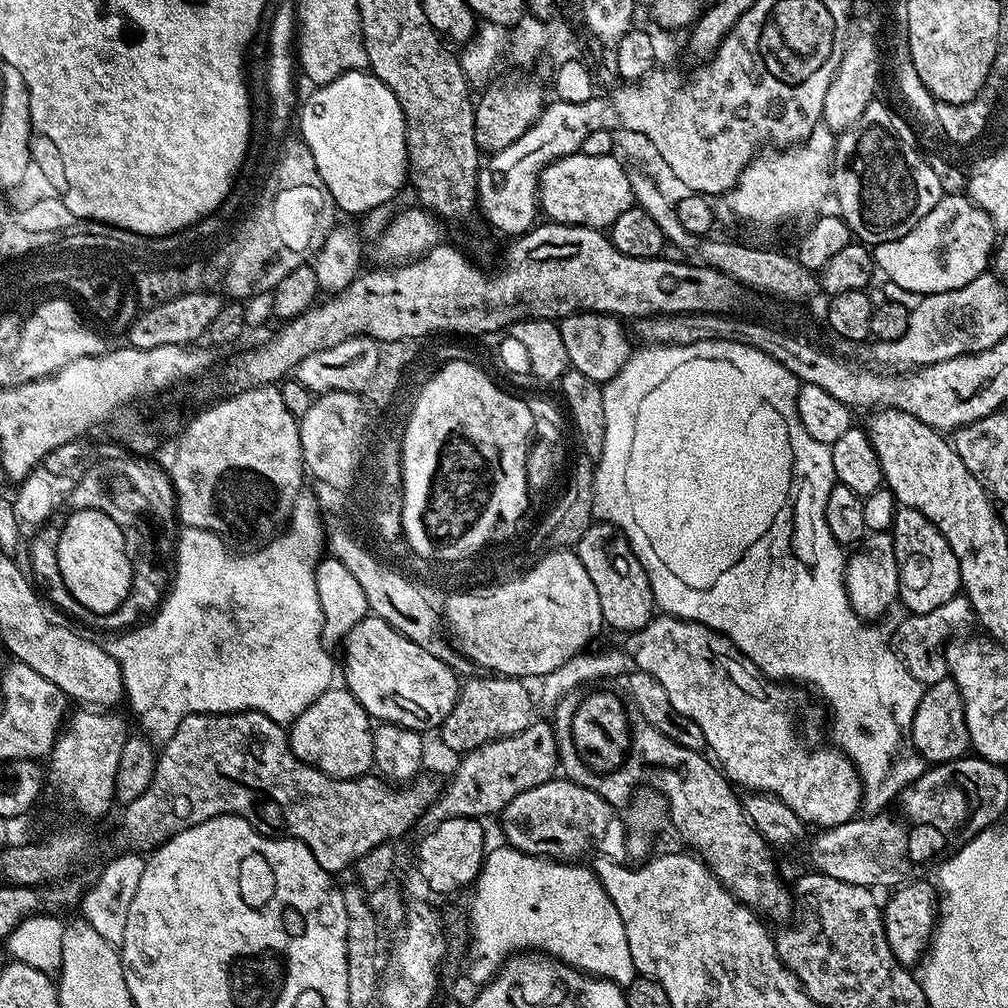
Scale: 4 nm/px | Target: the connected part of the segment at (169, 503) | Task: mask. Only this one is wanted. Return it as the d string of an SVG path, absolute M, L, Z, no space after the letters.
M132 454L101 459L77 477L67 499L71 509L94 509L106 513L118 523L127 541L132 564L132 589L115 613L114 620L120 630L139 623L160 606L170 580L165 556L169 557L175 551L178 536L176 496L171 475L146 460L149 459Z

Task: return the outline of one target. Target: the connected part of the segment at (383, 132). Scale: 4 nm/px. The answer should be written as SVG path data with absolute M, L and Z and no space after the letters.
M368 70L347 72L334 78L334 82L319 85L309 94L308 101L299 105L298 119L300 136L310 146L314 166L318 166L318 174L322 182L326 182L326 190L330 190L341 213L363 214L393 203L391 200L399 194L400 187L405 187L408 179L406 126L398 98L394 98L377 76Z

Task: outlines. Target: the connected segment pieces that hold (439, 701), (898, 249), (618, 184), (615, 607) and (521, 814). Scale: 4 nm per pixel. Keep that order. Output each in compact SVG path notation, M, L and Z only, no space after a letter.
M373 614L365 616L342 641L343 648L343 683L373 721L406 726L424 734L427 728L439 729L446 714L454 710L454 702L460 695L457 673L446 662L434 658L434 654L428 654L391 628L382 618Z
M941 195L940 200L902 238L871 249L872 259L885 272L887 279L897 283L902 290L921 294L958 290L987 273L994 255L998 233L990 218L967 195Z
M579 151L550 162L540 175L538 208L553 224L576 224L580 228L611 229L614 218L634 206L630 181L615 155L591 156Z
M607 522L592 523L586 534L582 534L580 541L574 545L574 551L582 566L586 566L590 582L594 582L598 590L602 618L609 629L617 628L621 634L637 632L653 620L657 606L650 578L619 528Z
M556 776L512 798L501 811L507 845L532 856L565 862L580 858L608 830L613 807L592 788Z

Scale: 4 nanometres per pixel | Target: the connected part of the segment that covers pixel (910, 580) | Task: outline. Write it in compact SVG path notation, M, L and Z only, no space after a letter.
M897 507L896 517L891 526L892 541L898 558L898 574L900 575L899 603L908 607L911 615L930 614L930 610L938 610L950 598L961 591L958 558L954 558L954 550L950 550L950 542L942 538L938 526L930 522L918 510Z

